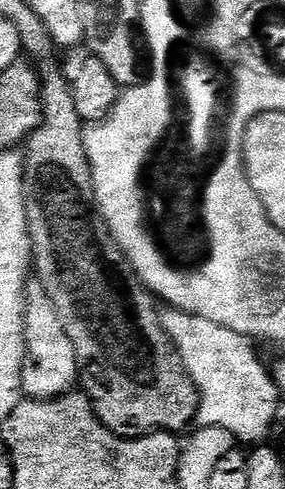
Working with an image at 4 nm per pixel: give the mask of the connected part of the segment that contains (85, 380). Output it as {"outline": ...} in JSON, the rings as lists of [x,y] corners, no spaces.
{"outline":[[[54,63],[41,64],[40,74],[42,77],[42,123],[33,131],[24,143],[24,174],[22,177],[22,184],[24,185],[24,201],[26,202],[26,216],[28,217],[28,233],[30,234],[30,246],[32,248],[32,263],[36,268],[36,275],[38,271],[37,278],[40,280],[43,289],[48,293],[50,300],[56,305],[58,310],[58,316],[60,321],[64,325],[64,333],[68,333],[68,337],[72,337],[72,349],[76,349],[76,357],[78,358],[78,370],[80,372],[80,387],[81,390],[86,394],[90,399],[90,404],[94,406],[94,412],[97,413],[99,421],[105,425],[112,433],[122,436],[124,439],[137,439],[139,435],[148,435],[152,431],[168,431],[171,433],[182,433],[182,430],[185,429],[189,423],[193,424],[198,417],[198,387],[192,381],[192,377],[188,373],[188,369],[184,365],[184,361],[180,357],[180,353],[176,349],[176,345],[168,337],[168,333],[164,329],[162,324],[162,316],[160,314],[159,308],[154,308],[154,303],[156,304],[155,296],[152,294],[149,287],[139,279],[138,275],[134,271],[134,267],[131,265],[129,259],[127,259],[126,254],[118,248],[118,243],[112,237],[110,232],[110,225],[102,218],[102,212],[98,206],[98,198],[94,192],[94,178],[92,177],[92,169],[90,168],[90,162],[86,156],[86,137],[84,134],[84,120],[80,117],[80,113],[76,113],[76,101],[72,101],[72,89],[70,88],[70,79],[67,76],[62,76],[62,71]]]}

